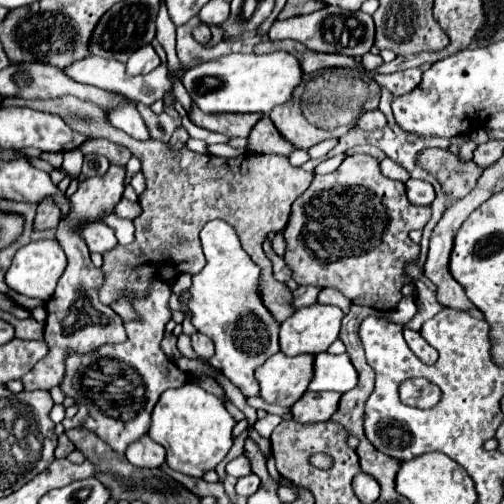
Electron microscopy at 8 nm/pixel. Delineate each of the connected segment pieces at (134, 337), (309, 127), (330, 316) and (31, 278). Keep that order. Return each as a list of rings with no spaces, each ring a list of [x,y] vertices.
[[[152,281],[148,293],[132,301],[138,317],[124,321],[128,333],[124,343],[102,345],[88,353],[70,351],[66,355],[66,375],[60,389],[78,405],[74,425],[94,431],[104,443],[120,453],[124,453],[132,441],[148,433],[150,413],[160,395],[170,387],[182,387],[192,381],[192,375],[180,371],[160,347],[164,325],[170,321],[168,299],[170,287],[164,281]]]
[[[320,69],[314,73],[304,73],[302,82],[296,87],[290,101],[274,107],[270,111],[270,119],[278,127],[278,131],[282,131],[288,141],[292,141],[294,147],[308,149],[324,139],[346,135],[356,127],[356,121],[362,113],[378,107],[378,101],[378,85],[374,81],[356,77],[354,69]]]
[[[310,305],[298,309],[280,325],[280,351],[284,355],[324,353],[340,331],[344,313],[334,305]]]
[[[54,239],[32,241],[16,251],[10,269],[6,271],[6,285],[20,295],[48,301],[54,295],[58,277],[62,275],[64,267],[66,267],[66,255],[64,255],[62,247],[58,245],[58,241],[54,241]]]

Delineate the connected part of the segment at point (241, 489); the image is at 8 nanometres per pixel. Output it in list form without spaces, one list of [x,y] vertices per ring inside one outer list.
[[[252,473],[252,475],[246,475],[246,477],[238,479],[238,483],[236,483],[236,493],[242,495],[242,497],[250,497],[250,495],[258,489],[258,485],[260,485],[260,479],[258,479],[254,473]]]

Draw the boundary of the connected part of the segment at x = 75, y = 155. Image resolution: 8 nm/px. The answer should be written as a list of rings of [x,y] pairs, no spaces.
[[[80,149],[66,151],[66,153],[64,153],[62,169],[64,169],[70,177],[76,177],[76,175],[80,173],[80,167],[82,167],[82,151],[80,151]]]

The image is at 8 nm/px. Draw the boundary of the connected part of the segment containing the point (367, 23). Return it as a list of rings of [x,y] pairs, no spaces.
[[[328,5],[320,11],[314,11],[310,15],[290,17],[284,21],[274,21],[268,37],[272,41],[276,39],[294,39],[304,43],[308,49],[318,53],[340,53],[340,55],[364,55],[370,51],[374,43],[374,23],[372,17],[362,11],[346,11],[334,5]]]

